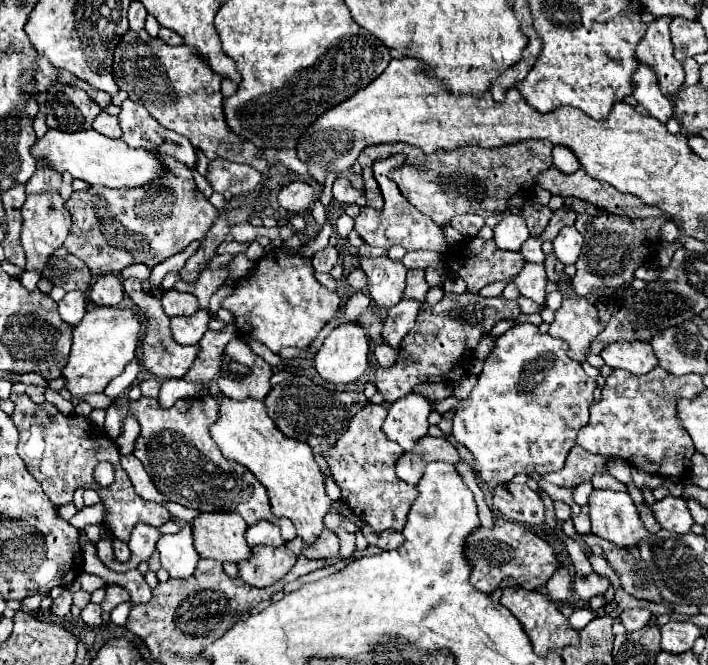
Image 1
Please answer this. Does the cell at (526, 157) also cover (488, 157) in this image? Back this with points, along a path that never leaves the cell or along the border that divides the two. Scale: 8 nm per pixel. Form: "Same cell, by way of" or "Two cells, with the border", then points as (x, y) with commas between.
Same cell, by way of (507, 158)

